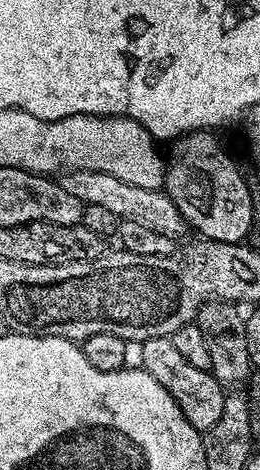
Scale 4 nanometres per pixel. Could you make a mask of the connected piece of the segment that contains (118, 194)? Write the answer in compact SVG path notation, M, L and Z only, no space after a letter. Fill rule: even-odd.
M72 170L62 175L61 181L69 193L77 196L77 200L88 206L101 204L101 208L113 212L113 216L120 220L145 224L145 228L153 228L173 239L178 239L179 234L188 233L187 221L181 216L177 204L173 204L173 200L167 195L166 189L137 188L137 184L125 184L125 180L117 180L117 176L92 170Z

